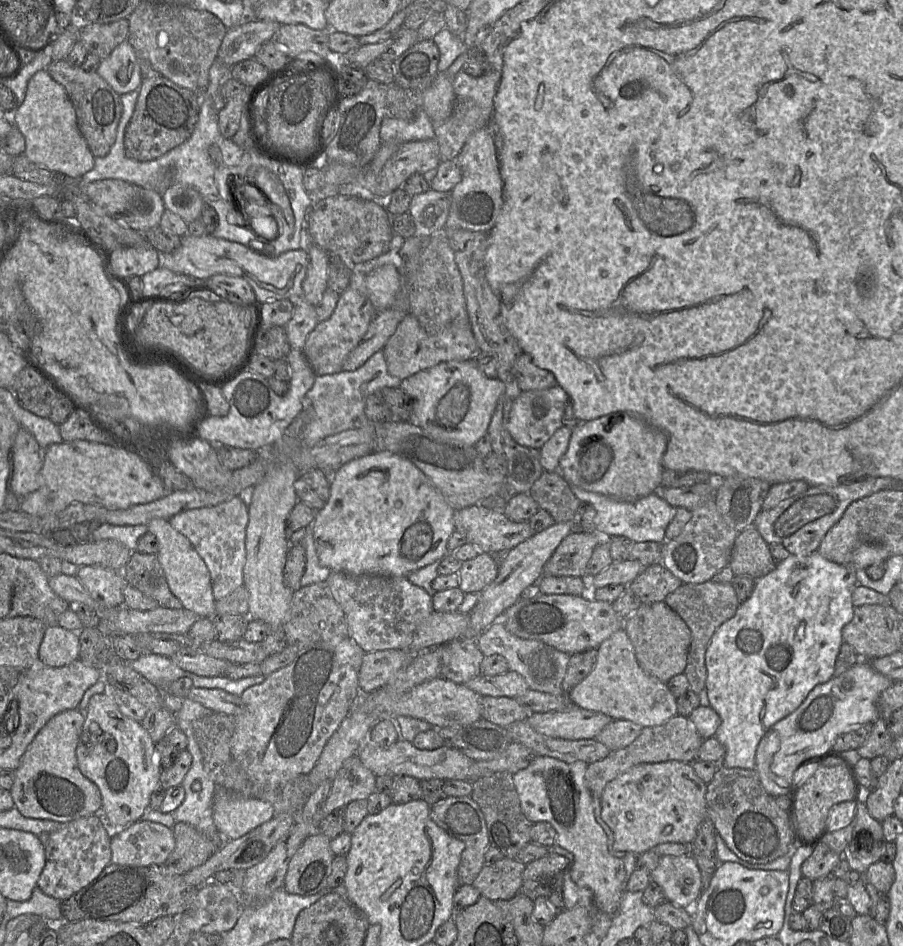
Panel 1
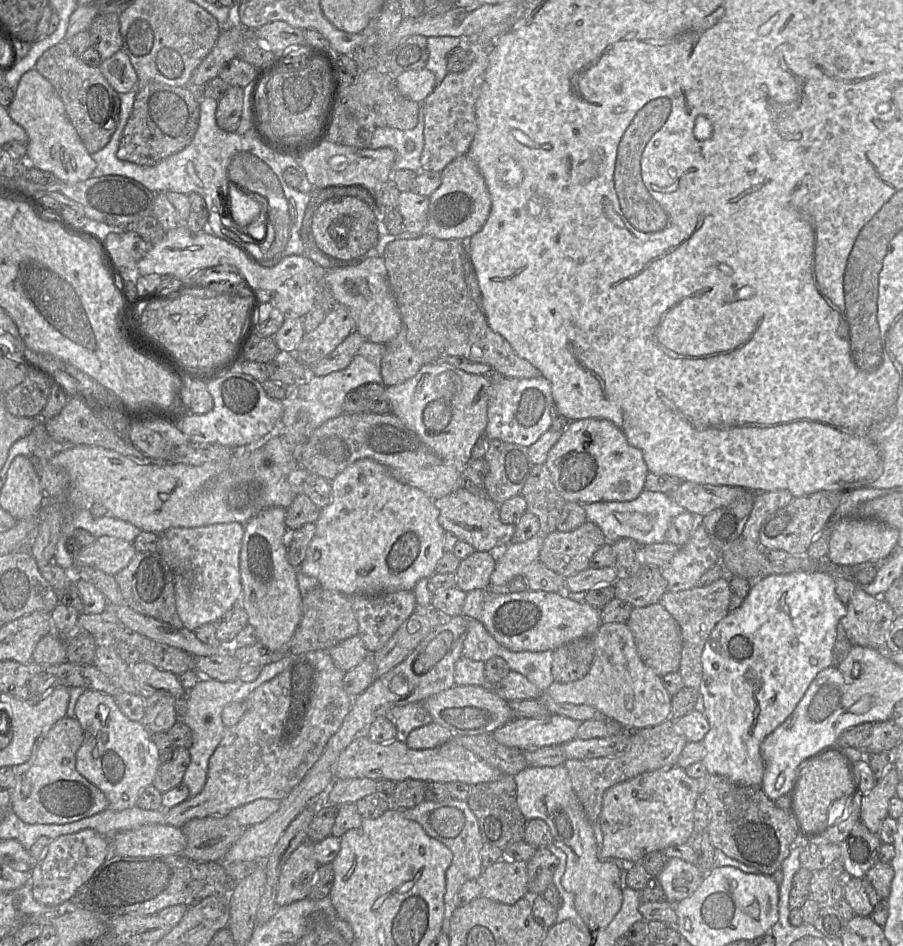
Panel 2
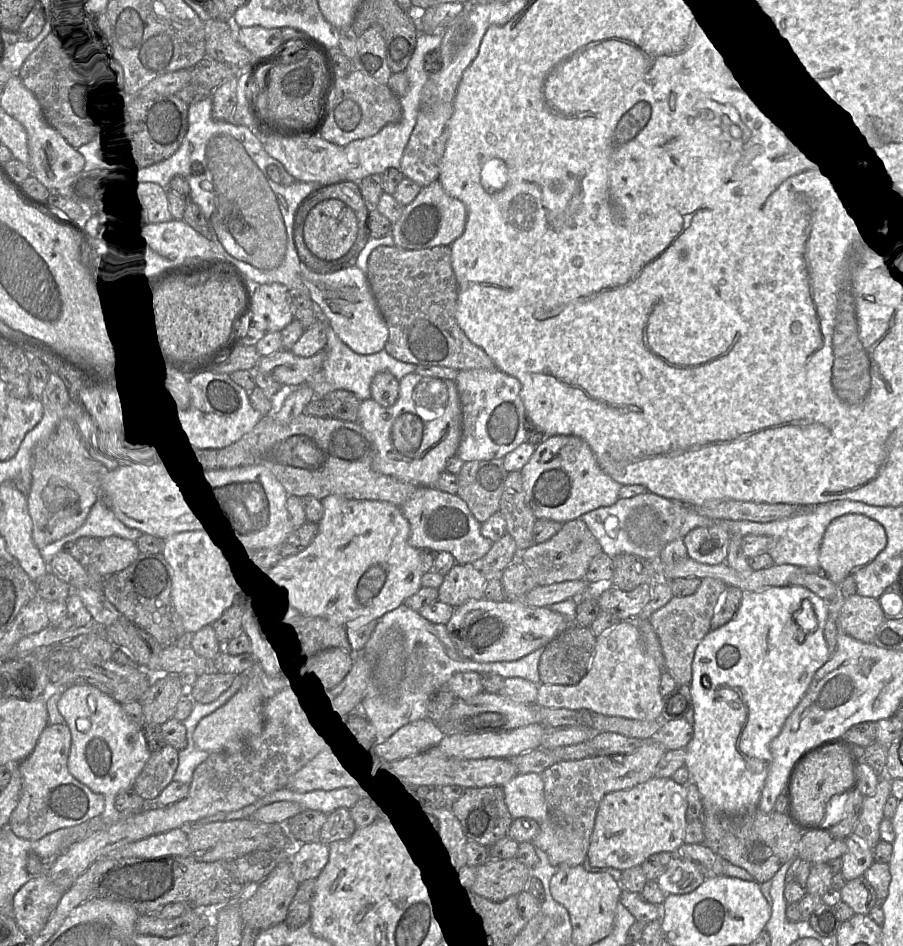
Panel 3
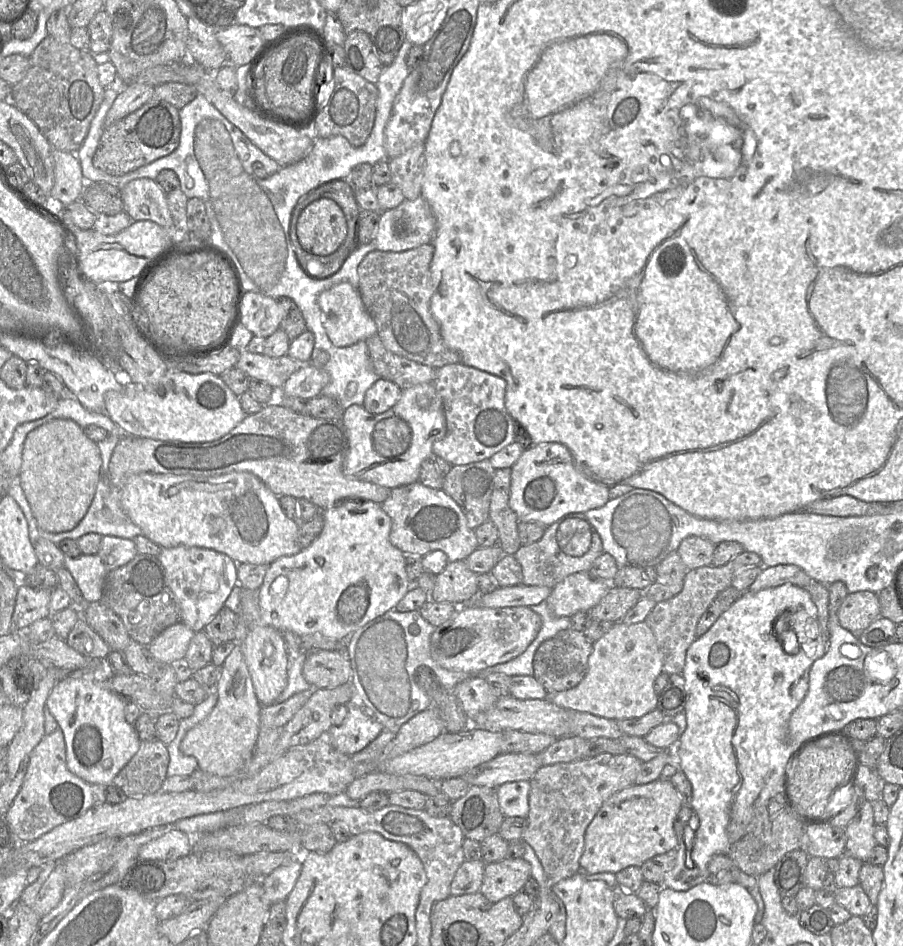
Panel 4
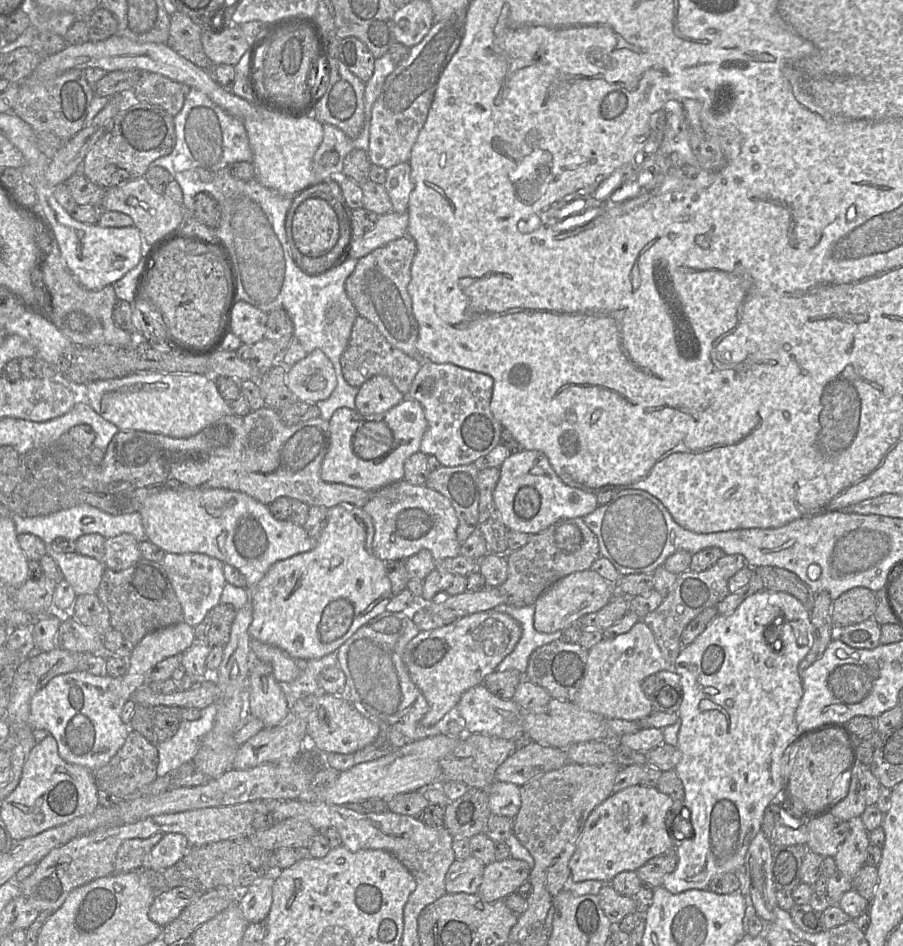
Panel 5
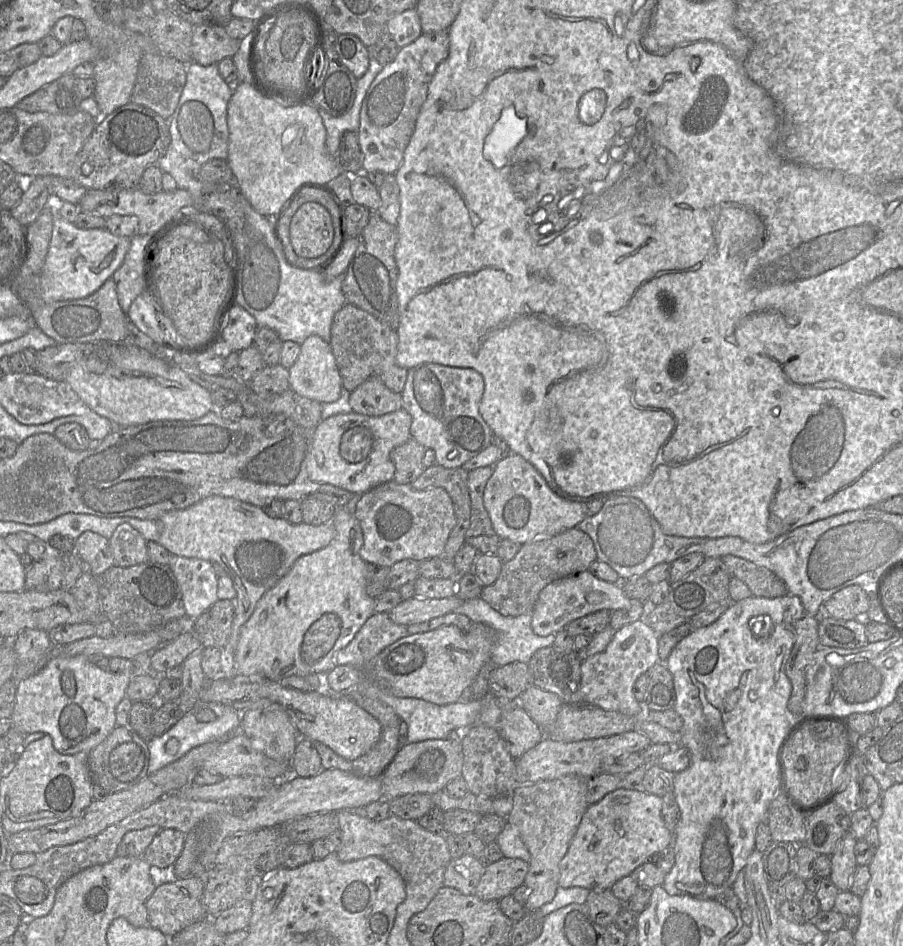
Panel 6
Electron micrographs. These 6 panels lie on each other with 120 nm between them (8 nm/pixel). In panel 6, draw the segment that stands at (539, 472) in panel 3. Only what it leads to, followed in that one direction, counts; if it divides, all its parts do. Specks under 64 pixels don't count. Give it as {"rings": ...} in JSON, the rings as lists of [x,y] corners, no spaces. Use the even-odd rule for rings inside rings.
{"rings":[[[515,453],[504,455],[494,465],[493,474],[484,489],[483,503],[497,535],[501,539],[509,539],[521,545],[538,538],[552,537],[577,527],[587,517],[587,503],[569,501],[557,495],[538,470],[522,456]]]}

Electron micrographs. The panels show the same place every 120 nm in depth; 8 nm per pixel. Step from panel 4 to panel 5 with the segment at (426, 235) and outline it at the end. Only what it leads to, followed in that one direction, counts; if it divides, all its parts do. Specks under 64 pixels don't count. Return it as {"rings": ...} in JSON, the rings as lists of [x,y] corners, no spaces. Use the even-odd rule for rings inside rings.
{"rings":[[[391,211],[384,215],[379,215],[372,230],[362,237],[355,238],[349,258],[360,259],[375,249],[405,236],[408,234],[408,222],[409,217],[407,212],[396,213]]]}

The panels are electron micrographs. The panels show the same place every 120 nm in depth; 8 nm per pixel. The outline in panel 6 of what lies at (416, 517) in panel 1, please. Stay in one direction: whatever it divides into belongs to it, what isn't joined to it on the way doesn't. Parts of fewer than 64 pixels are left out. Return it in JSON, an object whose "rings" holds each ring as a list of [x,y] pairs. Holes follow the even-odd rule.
{"rings":[[[344,507],[336,509],[331,523],[335,536],[330,544],[298,558],[289,572],[256,604],[240,631],[232,657],[233,674],[261,676],[272,681],[280,681],[289,676],[327,674],[334,667],[334,655],[345,648],[368,618],[375,614],[375,599],[366,591],[367,563],[360,556],[363,545],[360,523]]]}

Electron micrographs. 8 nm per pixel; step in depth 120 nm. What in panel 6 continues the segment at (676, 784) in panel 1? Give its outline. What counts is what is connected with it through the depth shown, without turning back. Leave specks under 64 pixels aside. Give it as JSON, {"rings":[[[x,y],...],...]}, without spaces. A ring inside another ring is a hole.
{"rings":[[[619,788],[589,805],[583,814],[567,853],[559,863],[558,885],[562,888],[583,887],[590,891],[607,890],[621,878],[631,875],[652,855],[665,852],[671,843],[671,831],[662,819],[662,797],[646,791]]]}

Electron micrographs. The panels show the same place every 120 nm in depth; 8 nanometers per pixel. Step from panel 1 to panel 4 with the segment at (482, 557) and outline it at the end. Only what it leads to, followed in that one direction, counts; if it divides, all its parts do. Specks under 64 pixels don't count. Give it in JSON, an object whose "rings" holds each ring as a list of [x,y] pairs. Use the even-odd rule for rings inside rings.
{"rings":[[[464,560],[449,562],[436,576],[430,600],[439,603],[465,605],[479,595],[477,573],[471,571]]]}

